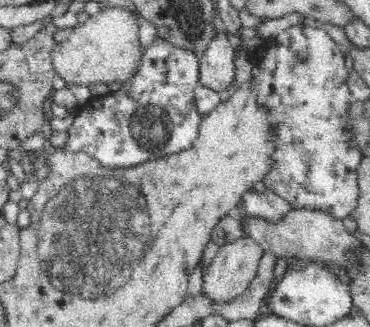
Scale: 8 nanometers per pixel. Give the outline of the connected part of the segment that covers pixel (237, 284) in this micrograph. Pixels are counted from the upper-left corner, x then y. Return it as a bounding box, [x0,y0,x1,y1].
[202,237,263,306]

